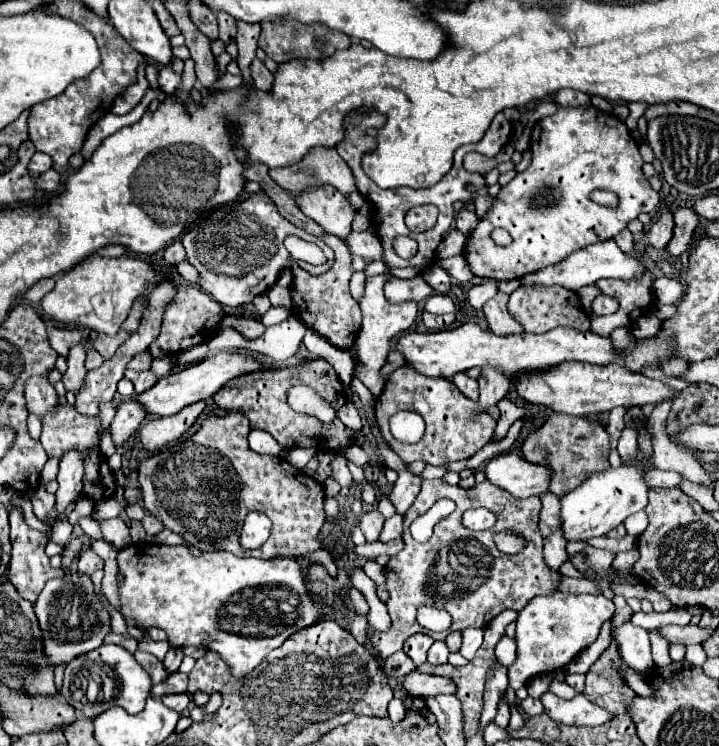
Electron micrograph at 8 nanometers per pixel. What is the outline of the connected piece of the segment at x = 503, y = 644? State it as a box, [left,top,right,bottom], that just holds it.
[495,636,515,666]

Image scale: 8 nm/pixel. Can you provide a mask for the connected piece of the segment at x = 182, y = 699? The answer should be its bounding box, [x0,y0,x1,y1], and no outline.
[161,694,189,712]

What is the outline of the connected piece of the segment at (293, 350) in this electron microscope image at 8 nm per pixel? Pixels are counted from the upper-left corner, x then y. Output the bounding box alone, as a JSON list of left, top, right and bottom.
[253,316,305,362]

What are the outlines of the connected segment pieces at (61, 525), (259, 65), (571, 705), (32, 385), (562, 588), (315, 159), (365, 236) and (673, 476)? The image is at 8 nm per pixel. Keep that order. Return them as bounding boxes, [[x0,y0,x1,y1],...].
[[51,502,75,542],[251,60,273,92],[541,692,613,727],[25,376,57,418],[557,576,601,594],[269,148,355,194],[345,230,383,260],[647,468,681,488]]

